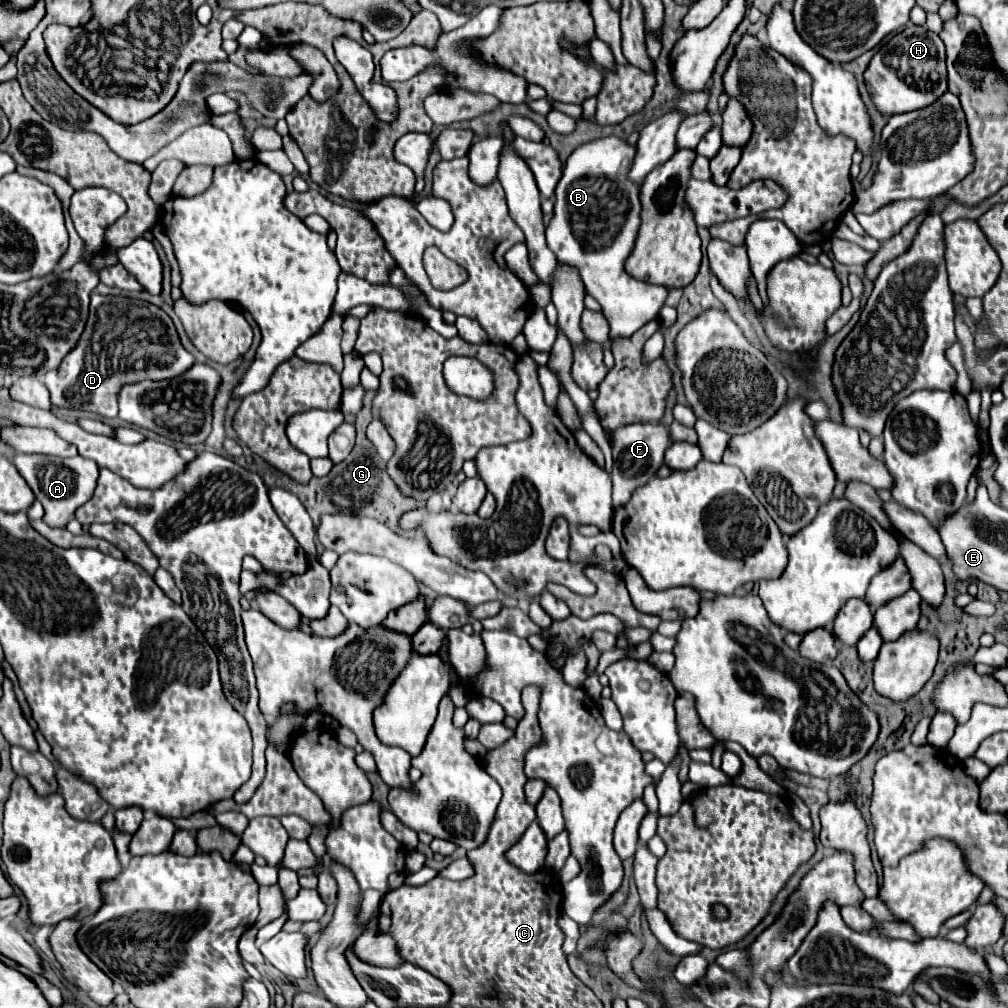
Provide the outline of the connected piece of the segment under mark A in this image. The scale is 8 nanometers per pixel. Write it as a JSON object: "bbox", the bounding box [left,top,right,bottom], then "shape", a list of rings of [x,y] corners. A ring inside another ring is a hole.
{"bbox":[13,455,99,527],"shape":[[[15,455],[13,457],[15,467],[25,477],[29,487],[33,489],[33,495],[43,505],[45,515],[43,521],[49,527],[65,527],[67,521],[75,515],[75,511],[87,503],[93,497],[93,491],[97,487],[97,475],[99,467],[91,459],[85,459],[81,455],[63,459],[63,457],[51,457],[51,455]]]}

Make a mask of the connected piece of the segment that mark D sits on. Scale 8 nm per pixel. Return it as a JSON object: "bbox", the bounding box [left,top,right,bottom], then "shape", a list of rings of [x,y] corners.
{"bbox":[45,293,195,419],"shape":[[[93,293],[89,319],[87,319],[85,331],[81,333],[81,339],[77,341],[77,347],[73,347],[73,351],[65,355],[59,369],[49,371],[45,375],[45,385],[51,393],[51,403],[55,407],[91,411],[111,419],[111,417],[117,417],[117,395],[121,387],[129,383],[139,383],[145,379],[151,379],[151,381],[174,379],[183,371],[187,371],[193,363],[195,363],[195,357],[181,345],[181,339],[177,335],[177,329],[171,317],[163,309],[141,299],[103,297]]]}

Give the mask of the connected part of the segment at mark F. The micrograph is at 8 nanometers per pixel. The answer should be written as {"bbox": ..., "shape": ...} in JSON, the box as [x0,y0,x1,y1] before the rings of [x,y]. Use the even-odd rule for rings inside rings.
{"bbox":[611,423,673,507],"shape":[[[633,423],[627,427],[619,427],[613,437],[611,437],[611,449],[613,449],[613,505],[615,507],[623,507],[633,491],[645,483],[649,483],[649,479],[655,477],[655,473],[659,471],[659,467],[663,465],[663,457],[667,447],[673,443],[673,439],[669,439],[669,429],[663,427],[661,423]]]}

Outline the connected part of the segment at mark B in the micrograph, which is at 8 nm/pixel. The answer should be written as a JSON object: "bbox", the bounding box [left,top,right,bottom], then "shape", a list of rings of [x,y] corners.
{"bbox":[547,135,669,339],"shape":[[[613,135],[579,145],[563,167],[563,177],[555,189],[555,215],[547,227],[549,249],[557,255],[559,263],[567,263],[569,267],[575,267],[579,271],[579,277],[587,293],[601,305],[603,315],[609,319],[611,339],[629,337],[651,319],[657,319],[669,295],[667,287],[633,279],[633,275],[625,271],[625,259],[633,251],[633,243],[637,239],[637,227],[641,225],[641,199],[639,199],[641,185],[629,183],[627,177],[635,153],[637,153],[635,145],[629,145],[627,141]]]}

